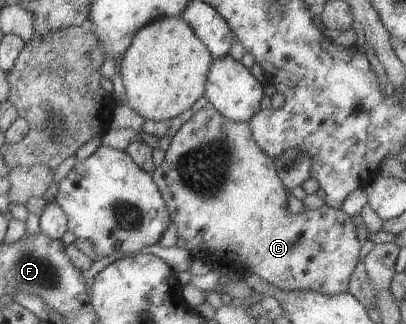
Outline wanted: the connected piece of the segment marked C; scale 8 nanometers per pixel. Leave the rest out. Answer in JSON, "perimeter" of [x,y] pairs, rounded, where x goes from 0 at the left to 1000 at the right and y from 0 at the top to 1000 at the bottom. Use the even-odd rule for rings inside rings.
{"perimeter":[[[510,324],[475,349],[421,423],[419,448],[404,469],[404,491],[392,512],[374,525],[372,543],[392,599],[401,608],[404,627],[411,633],[414,664],[419,682],[431,694],[438,735],[456,744],[453,765],[463,775],[485,765],[485,775],[475,787],[475,806],[485,796],[500,796],[500,778],[512,778],[512,796],[525,812],[534,812],[537,818],[547,812],[554,818],[554,827],[576,836],[584,855],[594,861],[603,858],[608,846],[623,843],[640,852],[643,861],[655,864],[658,873],[685,883],[704,898],[756,892],[808,910],[855,898],[865,836],[882,812],[879,784],[884,784],[887,765],[884,741],[879,741],[879,728],[874,725],[874,698],[867,673],[855,667],[840,645],[818,645],[805,633],[788,636],[773,648],[746,651],[729,664],[712,657],[704,645],[702,577],[677,531],[672,497],[623,432],[613,377],[564,370],[544,358],[530,333]]]}

